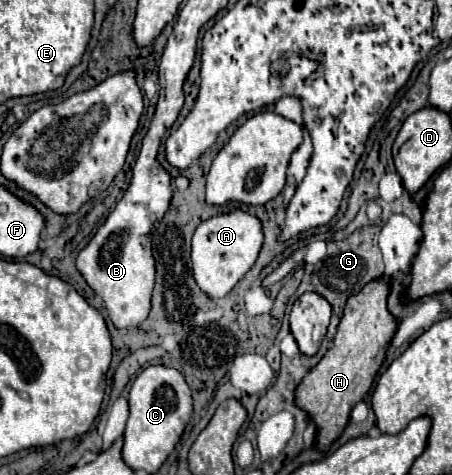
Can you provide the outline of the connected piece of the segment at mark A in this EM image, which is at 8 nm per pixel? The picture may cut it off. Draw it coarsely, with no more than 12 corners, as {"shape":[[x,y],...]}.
{"shape":[[240,208],[192,238],[200,290],[226,296],[256,262],[262,222]]}

